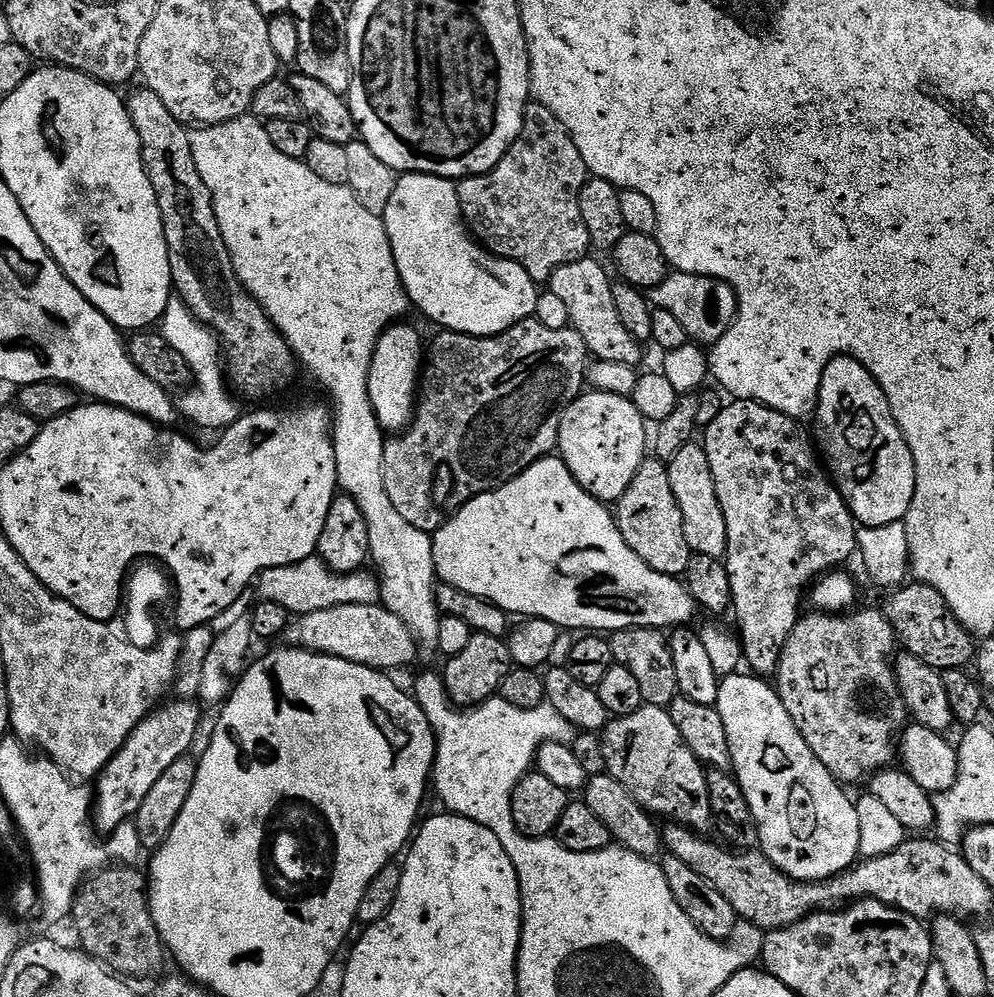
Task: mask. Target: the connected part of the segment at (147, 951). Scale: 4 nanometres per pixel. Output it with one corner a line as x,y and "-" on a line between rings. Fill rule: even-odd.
109,866
93,875
91,878
81,884
79,890
76,892
76,900
72,904
72,914
70,917
71,923
76,923
76,936
80,939
79,947
88,955
101,964
107,966
113,973
119,974
124,978
133,978
132,976
152,976
164,964
164,956
166,960
166,949
164,947
164,940
160,937
160,932
154,926
154,918
150,914
150,906
148,905
148,882
143,871
139,872
139,867
136,866

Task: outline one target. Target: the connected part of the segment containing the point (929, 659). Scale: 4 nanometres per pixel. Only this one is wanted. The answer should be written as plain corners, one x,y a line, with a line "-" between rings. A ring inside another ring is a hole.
908,582
889,596
892,597
882,604
882,611
907,655
918,658
926,662
926,666
937,670
964,668
973,663
977,641
972,633
961,626
958,618
954,618
950,606
946,606
946,598
942,598
938,590
928,584

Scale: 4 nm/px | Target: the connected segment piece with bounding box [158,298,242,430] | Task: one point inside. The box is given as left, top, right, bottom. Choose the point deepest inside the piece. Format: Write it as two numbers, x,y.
207,403

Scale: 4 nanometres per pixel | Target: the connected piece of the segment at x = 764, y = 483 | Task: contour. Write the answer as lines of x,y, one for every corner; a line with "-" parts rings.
733,399
723,405
718,418
702,432
702,447
718,490
718,506
722,506
726,518
726,550
722,559
730,578
731,611
736,612
736,624
740,627
743,663
761,678
775,677
786,638
790,638
790,630
794,630
802,615
800,599
805,599
813,581
844,566
858,552
857,520
822,467
813,437
804,433
804,426
758,401

